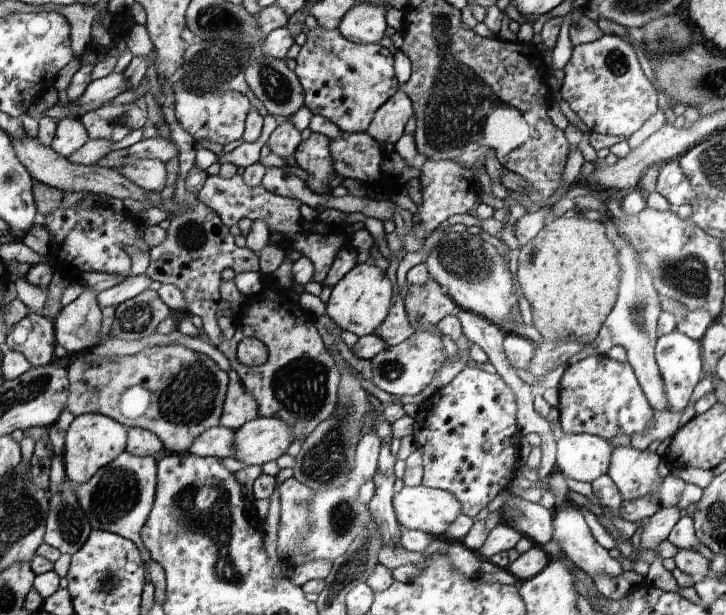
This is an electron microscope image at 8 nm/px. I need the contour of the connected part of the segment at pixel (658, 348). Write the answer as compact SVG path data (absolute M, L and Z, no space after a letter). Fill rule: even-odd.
M674 331L670 334L659 337L655 344L655 356L660 376L664 382L663 396L668 398L668 410L680 412L688 405L694 387L702 380L701 340L696 340Z

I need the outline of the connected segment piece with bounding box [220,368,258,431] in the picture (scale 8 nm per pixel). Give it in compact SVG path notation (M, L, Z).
M230 368L228 398L225 400L224 414L220 427L238 430L246 422L250 422L258 417L258 404L256 398L252 398L238 376L234 368Z

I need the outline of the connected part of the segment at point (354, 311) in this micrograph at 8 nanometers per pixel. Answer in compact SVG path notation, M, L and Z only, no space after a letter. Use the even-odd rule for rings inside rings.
M373 260L356 264L344 279L334 285L326 305L326 314L341 328L356 334L366 336L377 331L377 328L389 316L388 310L392 302L392 288L388 278L378 270Z

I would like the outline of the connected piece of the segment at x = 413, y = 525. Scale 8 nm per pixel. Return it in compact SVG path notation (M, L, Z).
M418 485L406 486L394 493L392 499L397 523L407 530L418 530L428 533L434 538L444 537L446 531L457 522L458 516L463 513L463 505L452 492L440 488Z

